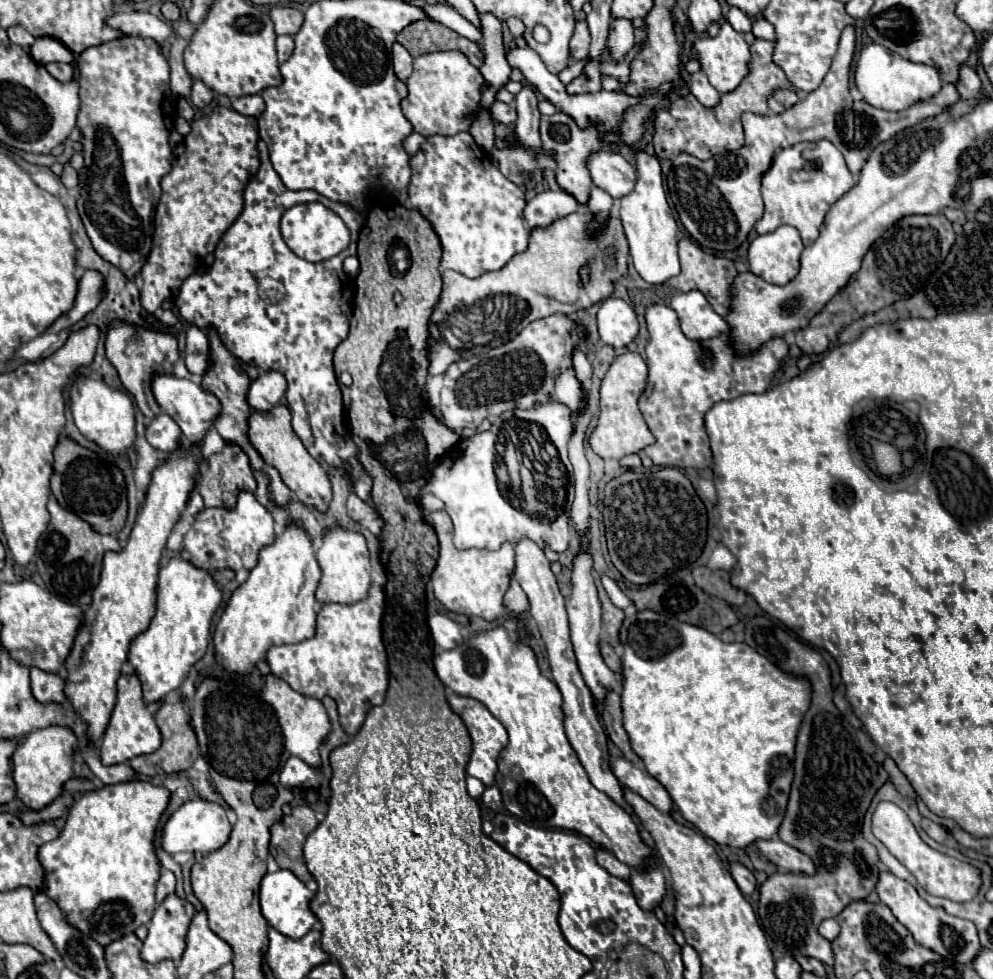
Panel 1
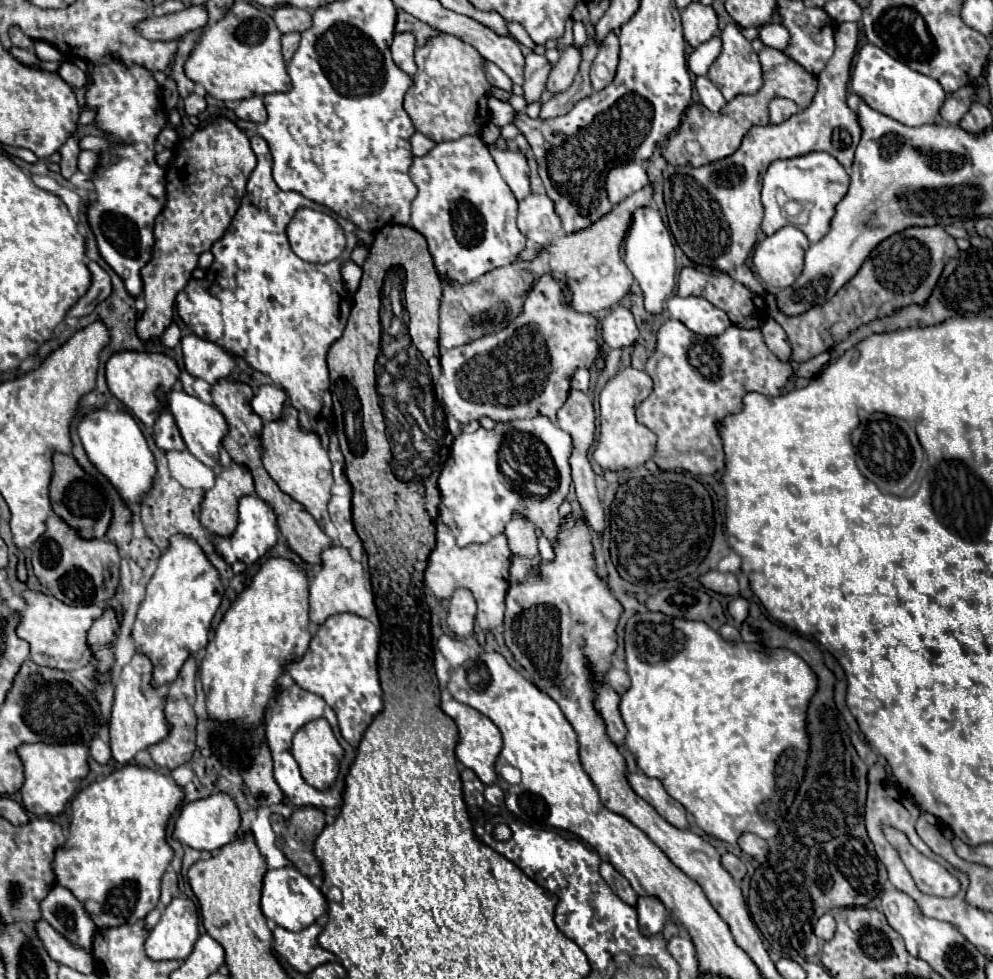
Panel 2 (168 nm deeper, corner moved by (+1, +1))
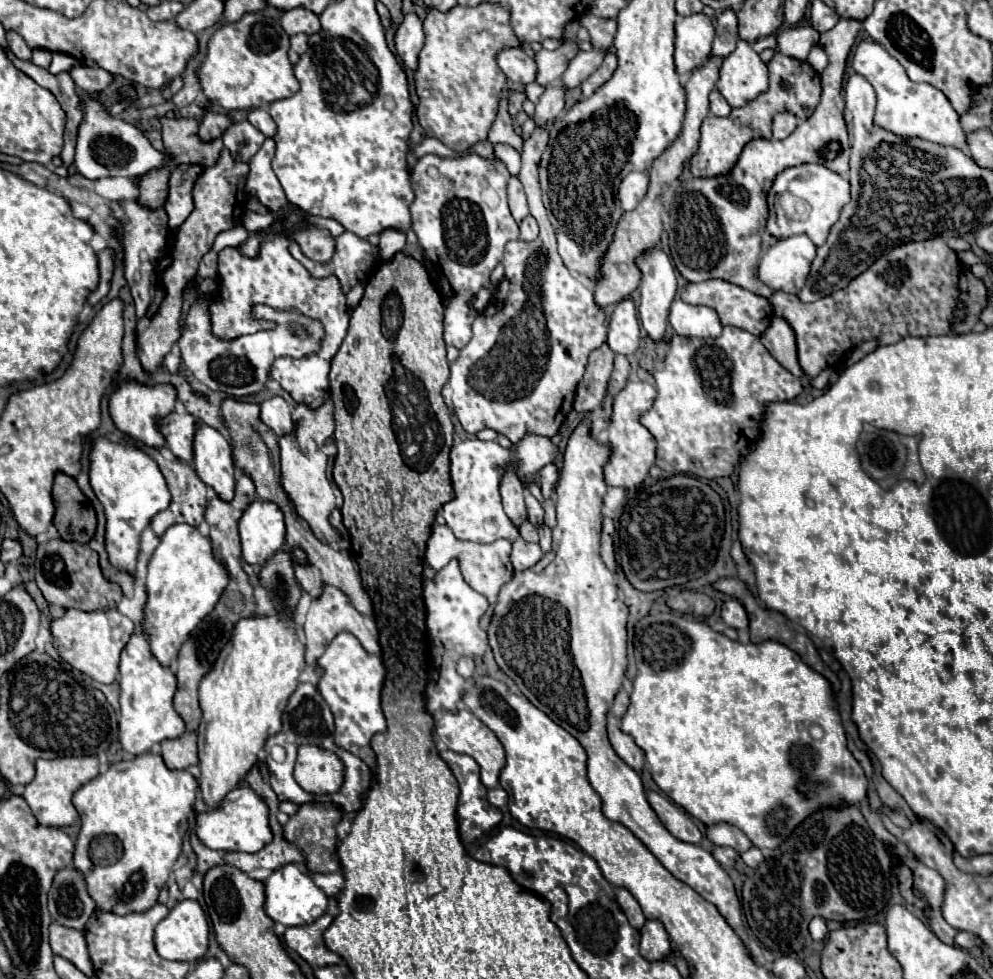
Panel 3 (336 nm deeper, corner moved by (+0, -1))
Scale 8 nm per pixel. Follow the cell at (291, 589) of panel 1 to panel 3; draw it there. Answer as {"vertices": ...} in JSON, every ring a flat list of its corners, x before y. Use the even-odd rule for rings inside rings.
{"vertices":[[279,614,269,618,243,618,237,622,231,642,221,650,213,670,199,684,199,702,203,710,201,726,199,726,199,786,203,794,203,802,209,810,219,808,221,800,241,782,247,772,259,760,259,752,263,750,269,736,281,730,281,714,289,702,289,696,295,692,299,684,299,674,305,668,305,646,299,642,295,634,295,622,283,620]]}

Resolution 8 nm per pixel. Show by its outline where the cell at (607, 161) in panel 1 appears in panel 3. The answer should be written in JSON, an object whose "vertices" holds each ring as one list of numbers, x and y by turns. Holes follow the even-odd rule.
{"vertices":[[629,172,619,186,619,200,623,210,633,210,639,204,639,200,647,194,647,186,649,186,649,174]]}

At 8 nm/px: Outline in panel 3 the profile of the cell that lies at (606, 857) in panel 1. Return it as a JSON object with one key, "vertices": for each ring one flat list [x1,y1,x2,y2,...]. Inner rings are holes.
{"vertices":[[617,888,615,898,617,898,617,904,621,906,621,910,625,912,625,916,629,918,629,924,631,924,637,932,641,932,643,924,647,922,647,918,643,916,643,910,641,910,639,902,637,902,625,888]]}

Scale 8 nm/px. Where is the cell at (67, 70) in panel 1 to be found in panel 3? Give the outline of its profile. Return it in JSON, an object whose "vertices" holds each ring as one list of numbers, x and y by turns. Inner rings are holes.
{"vertices":[[83,64,75,66,69,74,75,80,77,88,87,92,87,94,101,92,113,82,113,74,111,72,107,72,103,68,89,68,89,66,83,66]]}

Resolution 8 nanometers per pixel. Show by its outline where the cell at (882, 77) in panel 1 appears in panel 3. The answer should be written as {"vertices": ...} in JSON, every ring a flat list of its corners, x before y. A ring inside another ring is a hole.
{"vertices":[[861,40,853,54,853,70,861,72,877,94,877,108,873,124,893,132,901,138,921,138,941,146,953,146,967,152,967,134,959,124,959,114,949,104,947,96,931,84,917,84,909,80,903,66,877,42]]}

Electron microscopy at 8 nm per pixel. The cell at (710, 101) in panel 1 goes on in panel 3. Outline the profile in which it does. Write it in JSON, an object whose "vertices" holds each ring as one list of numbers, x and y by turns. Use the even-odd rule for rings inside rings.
{"vertices":[[713,90,711,92,711,112,715,116,729,116,731,114,731,106,727,104,727,100,719,94,719,90]]}

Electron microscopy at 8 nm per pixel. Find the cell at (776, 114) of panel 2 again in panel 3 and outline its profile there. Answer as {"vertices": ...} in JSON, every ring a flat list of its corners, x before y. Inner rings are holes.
{"vertices":[[791,112,777,114,777,116,773,118,773,138,775,138,775,140,787,138,787,136,797,128,797,124,799,124,799,120,797,120,795,114,791,114]]}

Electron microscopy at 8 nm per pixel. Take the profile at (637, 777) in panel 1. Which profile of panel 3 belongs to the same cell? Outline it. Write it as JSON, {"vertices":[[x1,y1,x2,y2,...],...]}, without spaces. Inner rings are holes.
{"vertices":[[651,792,649,794,649,804,651,808,657,812,659,820,663,822,663,826,681,842,689,842,689,844,701,844,703,834,699,832,699,828,695,826,693,818,677,804,673,804,669,798]]}

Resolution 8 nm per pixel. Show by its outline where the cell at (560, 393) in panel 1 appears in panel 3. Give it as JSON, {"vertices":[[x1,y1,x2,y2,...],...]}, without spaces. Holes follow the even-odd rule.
{"vertices":[[609,518,603,520,603,536,601,536,601,558,605,566,615,572,615,550,613,550,613,522]]}

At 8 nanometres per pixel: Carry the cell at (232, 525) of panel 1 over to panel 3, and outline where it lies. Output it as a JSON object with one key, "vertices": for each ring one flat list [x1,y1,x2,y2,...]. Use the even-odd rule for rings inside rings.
{"vertices":[[257,498,245,510,241,522,241,544,243,560,247,564,263,566,285,544,285,522,283,512,277,504]]}

